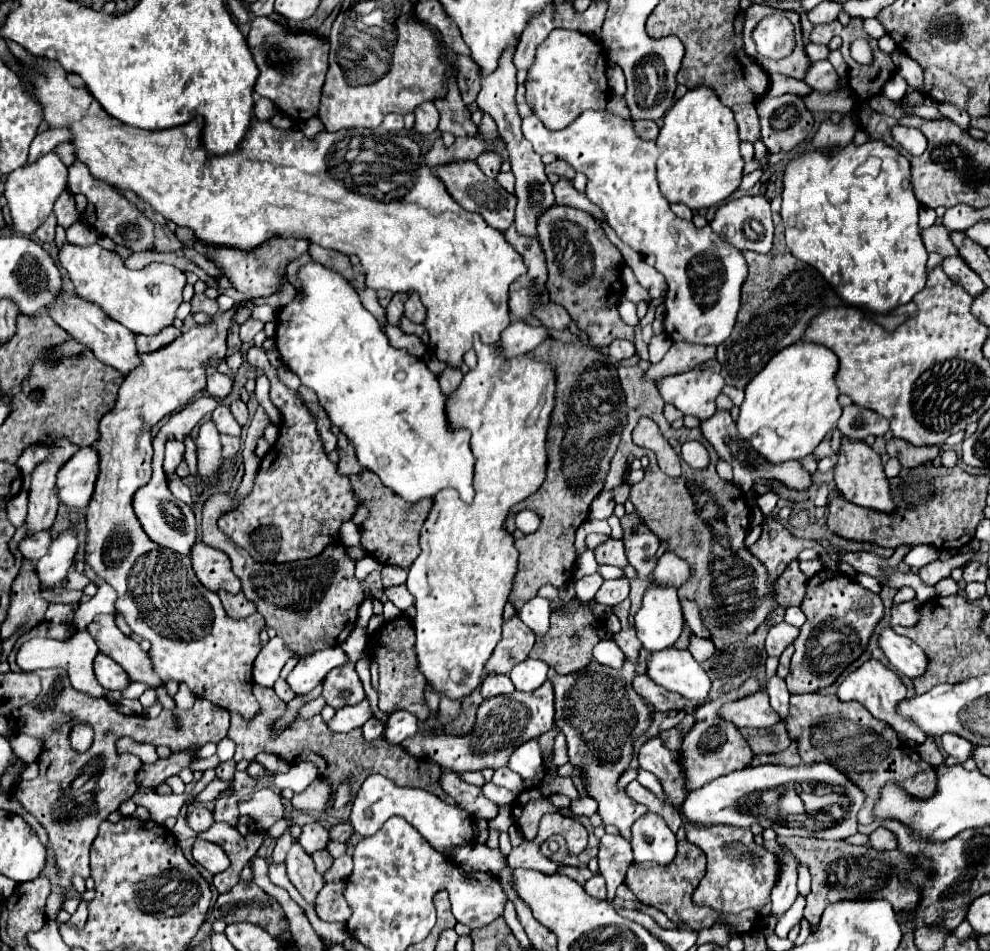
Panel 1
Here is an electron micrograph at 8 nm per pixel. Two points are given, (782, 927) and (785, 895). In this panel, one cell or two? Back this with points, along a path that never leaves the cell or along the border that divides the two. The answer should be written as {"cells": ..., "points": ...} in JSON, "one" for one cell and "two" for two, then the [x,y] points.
{"cells":"two","points":[[774,932],[777,924],[777,919],[780,919],[787,912],[787,909],[789,909],[789,907],[793,905],[795,899],[797,899],[798,894]]}

